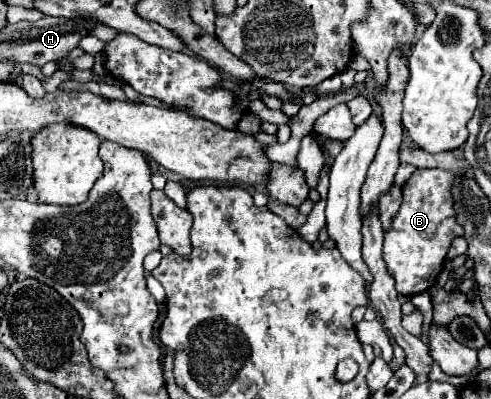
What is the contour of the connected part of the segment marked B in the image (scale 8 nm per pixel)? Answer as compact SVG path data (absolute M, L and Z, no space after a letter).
M417 169L403 185L403 203L391 227L385 231L383 261L389 275L395 279L397 293L405 297L429 291L435 285L451 241L463 235L463 227L457 223L457 213L453 209L453 179L449 171Z

